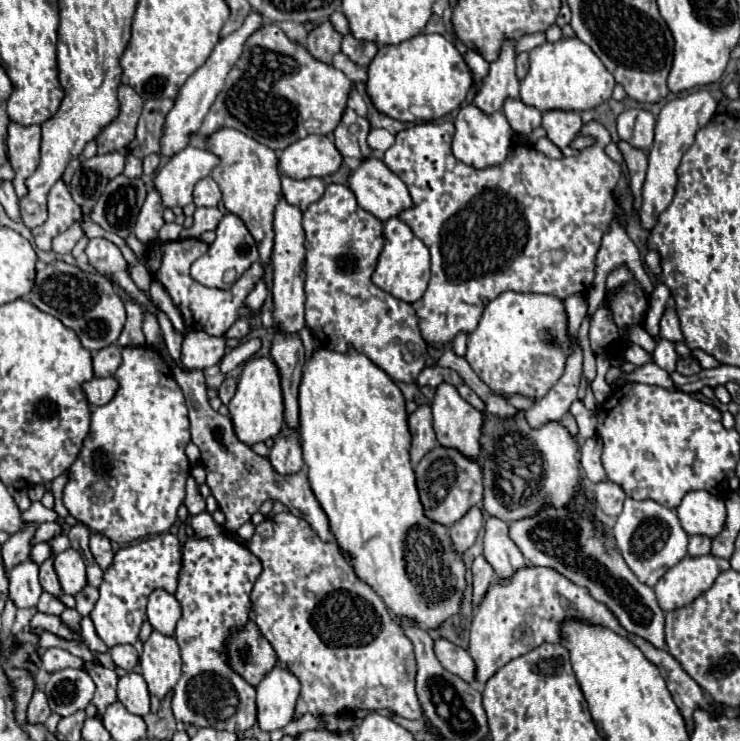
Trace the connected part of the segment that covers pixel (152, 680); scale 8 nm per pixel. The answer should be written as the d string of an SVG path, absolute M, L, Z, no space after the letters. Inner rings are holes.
M152 632L144 642L144 652L140 656L142 676L148 684L150 694L164 698L180 678L180 648L174 636L164 636L162 632Z

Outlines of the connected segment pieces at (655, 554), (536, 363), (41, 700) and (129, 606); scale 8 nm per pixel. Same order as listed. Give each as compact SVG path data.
M624 500L624 510L618 516L614 528L614 542L628 564L628 568L636 574L640 582L646 586L654 586L672 566L676 566L680 560L686 558L686 546L688 546L688 534L680 526L676 510L670 510L654 500Z
M504 292L500 298L492 300L482 314L482 320L478 328L468 336L468 352L466 360L472 366L472 370L478 374L478 378L498 396L510 398L510 396L526 396L532 400L544 398L548 390L558 382L558 378L564 372L566 358L570 356L572 346L568 342L568 330L566 330L566 312L564 304L558 298L548 298L544 294L516 294L516 292Z
M36 690L36 694L32 696L32 702L28 706L28 720L30 722L44 722L50 716L50 706L46 700L46 694L42 690Z
M172 532L140 540L116 552L114 564L104 572L100 584L100 598L90 614L98 636L104 640L108 648L118 644L134 644L138 640L140 626L146 620L148 594L156 588L164 588L166 592L174 594L178 570L180 570L180 542Z

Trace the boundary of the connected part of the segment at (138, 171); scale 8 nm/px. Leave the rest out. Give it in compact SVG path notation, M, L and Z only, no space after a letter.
M128 154L126 156L126 168L124 168L124 176L128 178L140 178L142 176L142 160Z

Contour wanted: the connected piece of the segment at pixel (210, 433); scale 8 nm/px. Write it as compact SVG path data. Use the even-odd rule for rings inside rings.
M174 362L172 372L174 372L174 378L176 378L178 386L184 392L186 406L190 410L190 434L192 434L192 442L202 452L200 460L202 460L202 466L206 468L206 474L208 474L206 484L208 484L212 496L218 500L218 504L220 504L220 508L226 516L224 528L228 532L236 532L244 522L250 522L252 514L258 512L260 506L268 498L272 498L272 500L284 502L290 508L292 514L304 518L324 542L336 542L336 538L330 530L328 516L322 510L320 502L316 500L316 496L310 488L306 468L302 468L300 472L296 472L288 478L276 474L266 458L258 456L256 452L252 452L252 448L244 446L236 438L230 418L218 414L216 410L212 410L212 406L208 402L208 394L206 394L204 374L200 370L184 370Z

